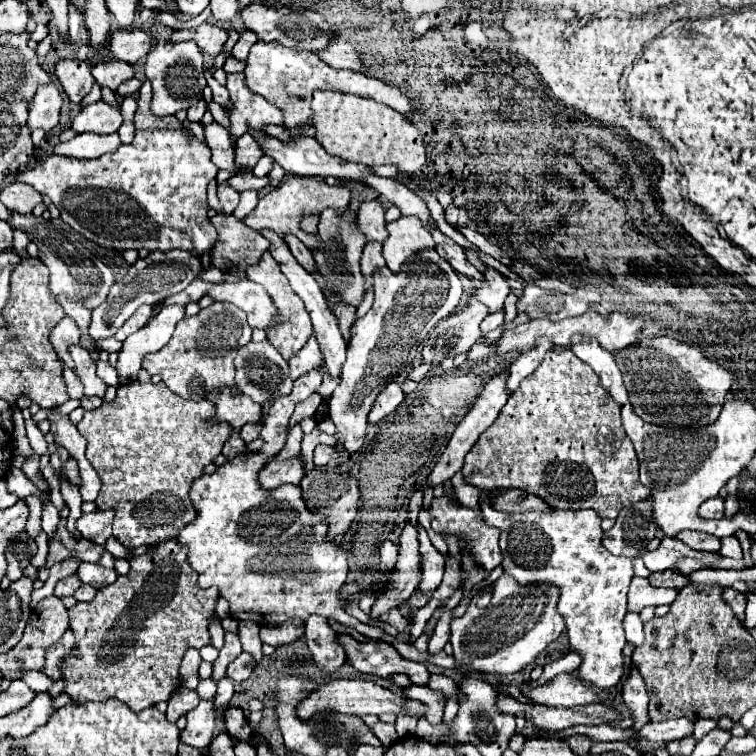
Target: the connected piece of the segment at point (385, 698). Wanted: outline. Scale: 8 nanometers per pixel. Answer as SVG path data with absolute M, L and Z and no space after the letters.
M332 679L330 683L318 687L308 699L298 705L298 717L304 721L310 719L312 713L316 711L340 711L340 713L350 713L350 715L382 715L382 713L394 713L394 715L408 715L408 717L424 717L426 715L426 705L416 701L416 699L404 699L398 693L384 689L372 681L364 679Z

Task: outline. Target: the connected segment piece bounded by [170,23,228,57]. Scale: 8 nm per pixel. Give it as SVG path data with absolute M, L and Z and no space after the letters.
M202 23L198 27L188 29L188 31L178 29L170 37L170 41L186 41L186 39L196 41L196 45L202 53L206 53L210 57L216 57L222 51L222 45L228 39L228 35L226 35L224 27L218 27L214 23Z

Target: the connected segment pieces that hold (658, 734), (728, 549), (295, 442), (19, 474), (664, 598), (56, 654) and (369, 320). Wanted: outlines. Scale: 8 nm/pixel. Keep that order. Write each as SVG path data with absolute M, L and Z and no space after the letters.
M686 717L680 719L670 719L670 721L662 721L662 723L648 723L642 731L640 731L640 739L650 739L650 741L676 741L676 739L684 739L690 737L694 731L694 723Z
M737 538L721 539L721 548L719 554L733 559L742 559L743 551L739 540L737 540Z
M300 425L292 427L292 429L290 429L290 433L288 433L288 439L286 439L286 445L280 449L280 453L276 455L276 459L278 459L278 461L282 461L282 459L294 459L294 457L298 457L302 435L304 435L304 433L302 433Z
M10 469L8 473L8 491L18 495L18 497L28 497L29 495L38 496L45 505L43 493L26 477L22 469Z
M634 577L628 591L628 605L632 609L670 605L676 599L678 590L671 588L654 588L647 578Z
M66 629L66 633L62 635L62 639L58 643L54 643L48 653L46 653L46 667L44 667L44 673L48 677L52 677L54 681L62 677L62 661L74 653L74 635Z
M434 249L416 253L402 267L406 267L406 271L392 273L382 267L374 273L374 305L364 317L356 319L352 327L340 385L328 401L338 441L348 453L358 451L364 445L366 415L376 395L384 389L384 383L388 385L414 363L424 337L440 319L454 313L462 299L462 283L456 277L456 271Z

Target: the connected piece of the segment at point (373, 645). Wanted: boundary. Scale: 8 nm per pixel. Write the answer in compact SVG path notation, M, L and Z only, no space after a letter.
M338 633L338 643L346 651L346 661L360 673L390 677L396 673L406 673L414 685L428 683L428 669L424 663L406 661L398 655L398 651L386 641L366 641L360 643L348 633Z

